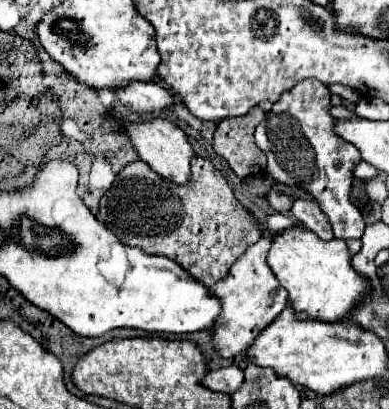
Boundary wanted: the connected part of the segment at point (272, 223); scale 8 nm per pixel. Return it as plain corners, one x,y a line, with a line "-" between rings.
275,213
268,216
266,222
261,226
262,233
264,231
269,231
272,233
280,232
285,229
290,229
296,227
297,224
292,220
292,218
281,213

